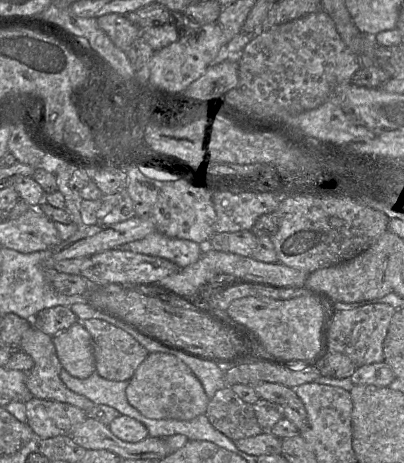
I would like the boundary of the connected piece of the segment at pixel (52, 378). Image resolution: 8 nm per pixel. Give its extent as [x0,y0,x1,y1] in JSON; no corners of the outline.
[21,327,95,410]

